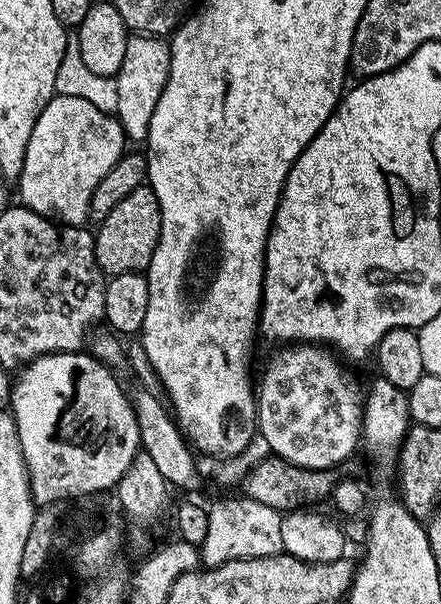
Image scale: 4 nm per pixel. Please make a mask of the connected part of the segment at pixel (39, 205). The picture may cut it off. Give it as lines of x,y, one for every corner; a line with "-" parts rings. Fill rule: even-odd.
56,94
41,109
41,117
37,117
37,125
33,125
33,134
29,136
29,149
25,149
25,165
21,169
17,186
22,206
33,213
44,215
60,225
82,227
88,222
89,208
93,189
117,165
117,161
125,154
125,136
123,125
114,114
107,114
97,106
90,104
79,96

